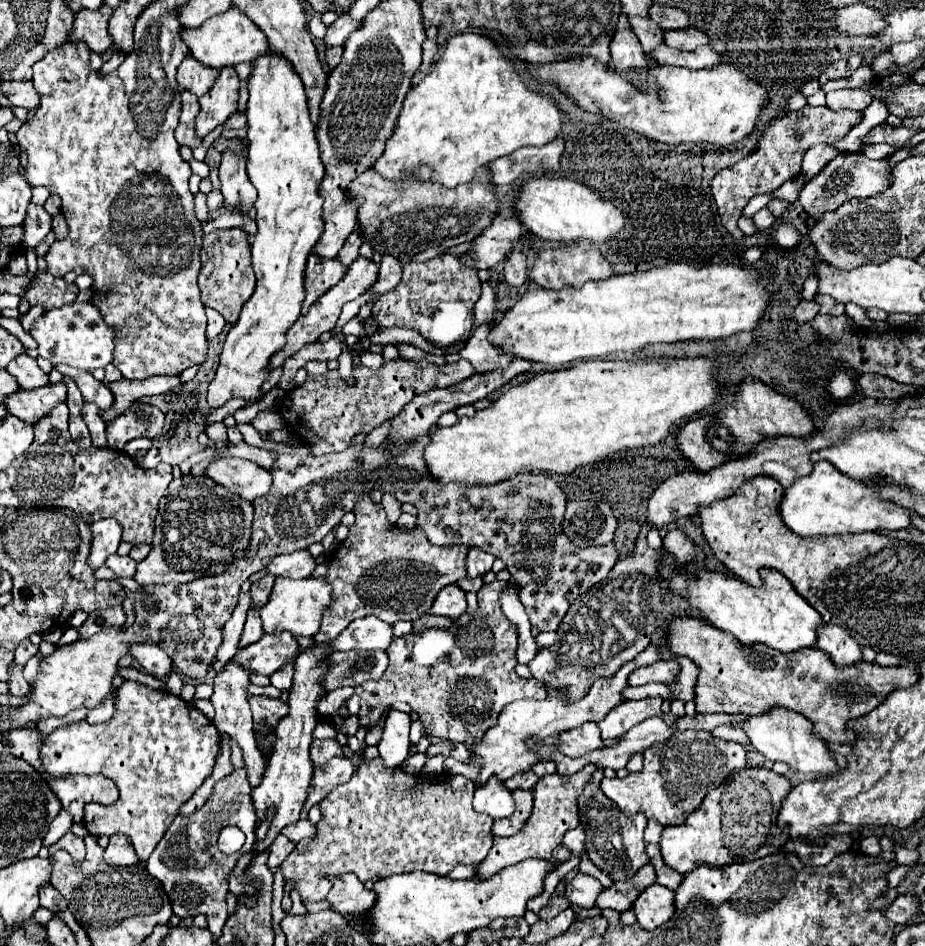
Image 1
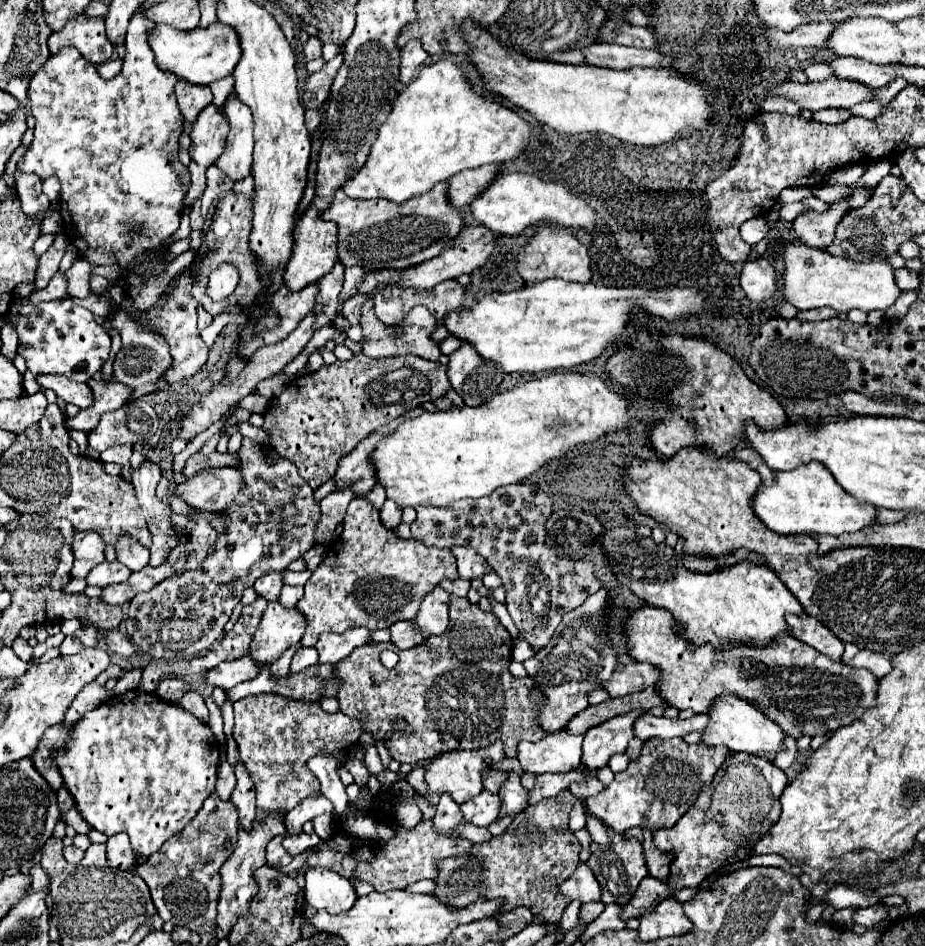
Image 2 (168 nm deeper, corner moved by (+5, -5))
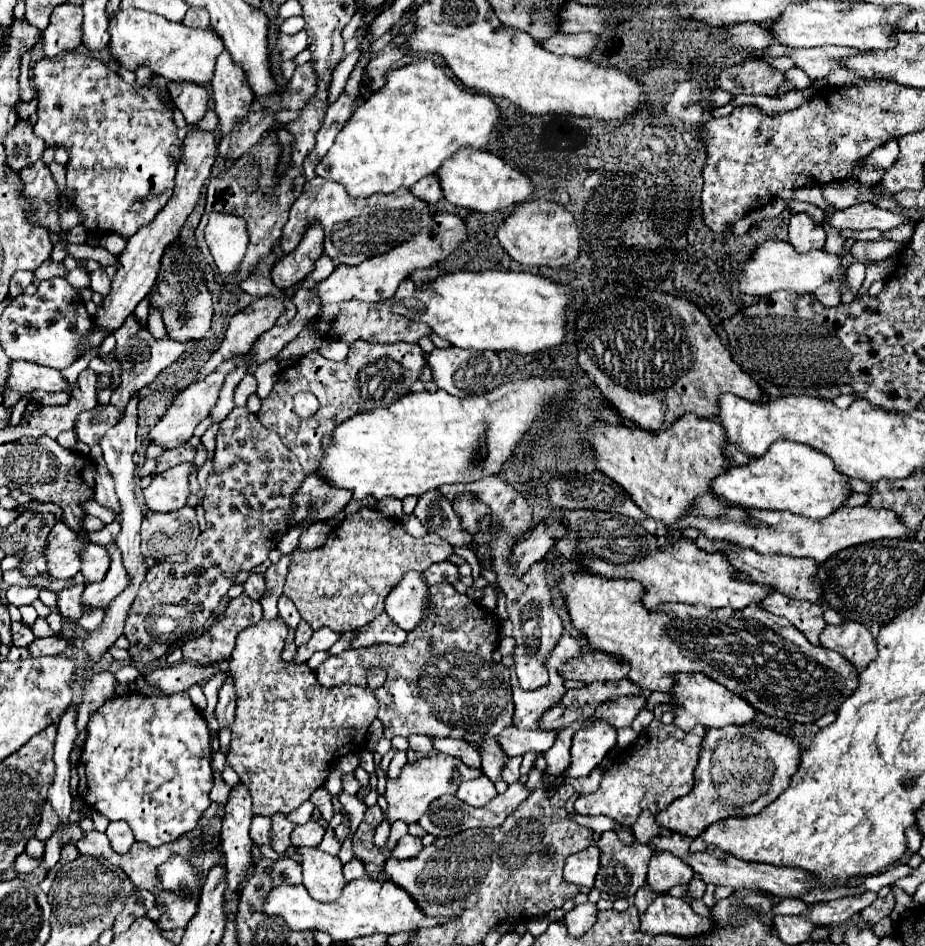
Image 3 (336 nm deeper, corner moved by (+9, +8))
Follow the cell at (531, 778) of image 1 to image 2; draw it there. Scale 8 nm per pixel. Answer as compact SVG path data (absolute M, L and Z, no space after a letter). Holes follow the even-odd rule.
M492 770L492 774L488 774L488 778L484 780L484 786L486 786L486 790L488 792L494 792L494 794L498 794L500 792L500 788L502 788L502 784L508 780L508 774L506 772L502 772L502 770Z

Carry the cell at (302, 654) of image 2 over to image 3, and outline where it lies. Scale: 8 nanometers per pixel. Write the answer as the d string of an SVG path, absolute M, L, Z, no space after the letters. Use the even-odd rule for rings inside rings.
M302 619L300 621L300 625L296 627L296 645L302 645L302 643L306 643L310 637L312 637L312 627Z

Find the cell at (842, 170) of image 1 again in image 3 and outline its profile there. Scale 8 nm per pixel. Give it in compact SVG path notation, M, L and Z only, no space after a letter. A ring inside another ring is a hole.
M792 213L788 227L788 243L800 251L808 253L812 249L822 249L826 241L826 233L822 225L816 225L806 213Z

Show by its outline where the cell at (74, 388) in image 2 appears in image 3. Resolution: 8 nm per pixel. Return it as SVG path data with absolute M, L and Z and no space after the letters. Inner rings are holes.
M10 361L6 387L18 391L20 395L26 395L32 391L64 391L68 383L64 381L58 369L44 369L28 361Z

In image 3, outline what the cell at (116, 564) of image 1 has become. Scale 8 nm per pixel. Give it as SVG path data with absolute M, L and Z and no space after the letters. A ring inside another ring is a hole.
M88 543L82 553L82 569L80 573L86 577L86 583L100 583L106 577L106 571L110 567L110 557L102 545Z

